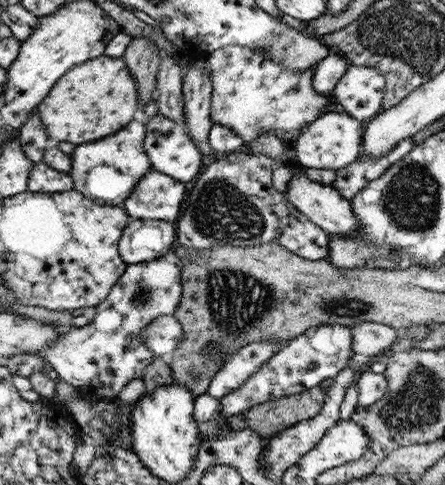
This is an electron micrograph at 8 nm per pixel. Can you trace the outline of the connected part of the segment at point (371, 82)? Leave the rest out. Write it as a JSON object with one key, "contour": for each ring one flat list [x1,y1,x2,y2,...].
{"contour":[[349,66,344,76,338,81,332,91,334,105,344,106,344,112,352,118,358,118,360,122,371,121,381,110,381,104,385,94,386,81,378,69,370,66]]}

